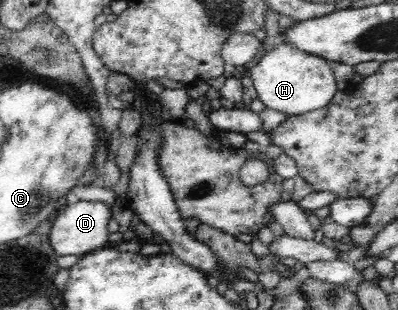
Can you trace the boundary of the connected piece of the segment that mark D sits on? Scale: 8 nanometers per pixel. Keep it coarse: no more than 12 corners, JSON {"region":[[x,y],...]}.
{"region":[[105,202],[58,211],[49,243],[58,257],[81,257],[110,243]]}

